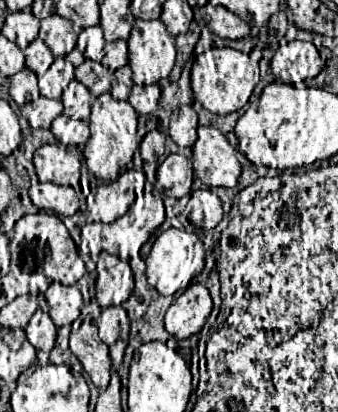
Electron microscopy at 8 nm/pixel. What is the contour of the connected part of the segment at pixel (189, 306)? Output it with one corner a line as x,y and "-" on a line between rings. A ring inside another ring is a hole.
190,284
164,316
166,332
184,340
198,334
212,312
212,298
202,284

